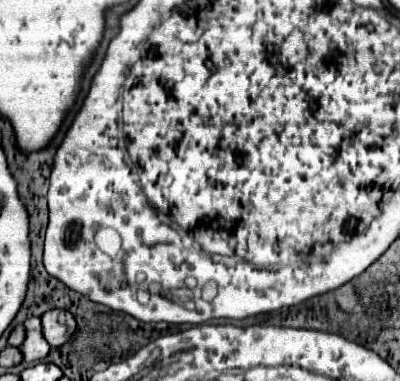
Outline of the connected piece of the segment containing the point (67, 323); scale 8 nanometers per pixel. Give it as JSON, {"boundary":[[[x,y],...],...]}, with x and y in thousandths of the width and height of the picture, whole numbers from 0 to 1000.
{"boundary":[[[135,808],[105,824],[105,877],[130,913],[150,913],[190,866],[190,840],[170,814]]]}

